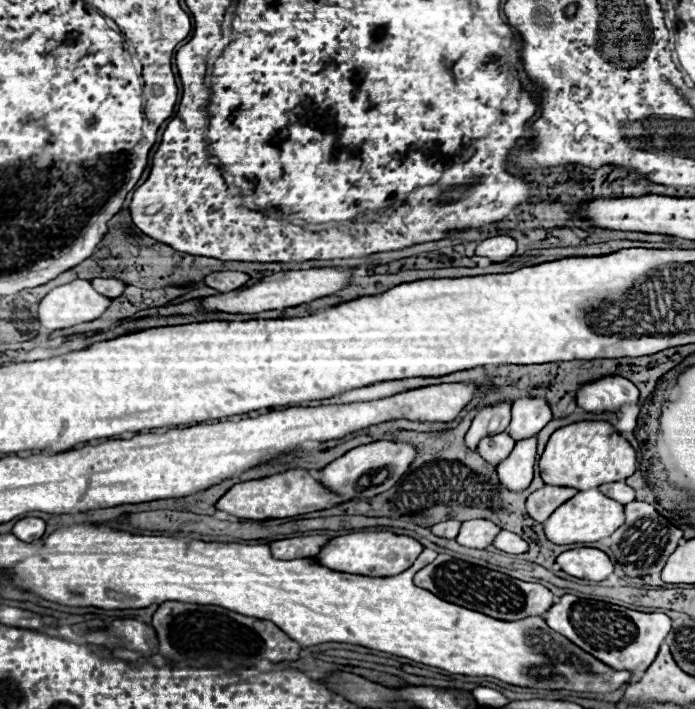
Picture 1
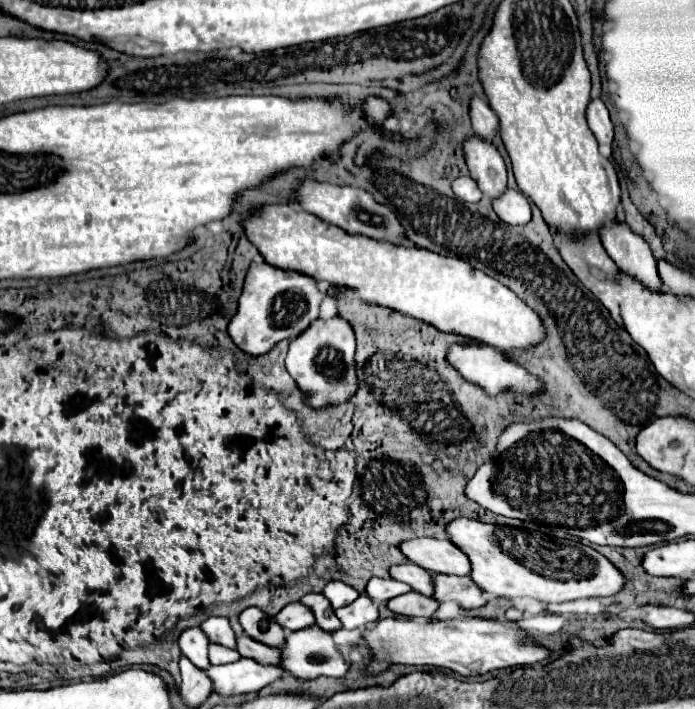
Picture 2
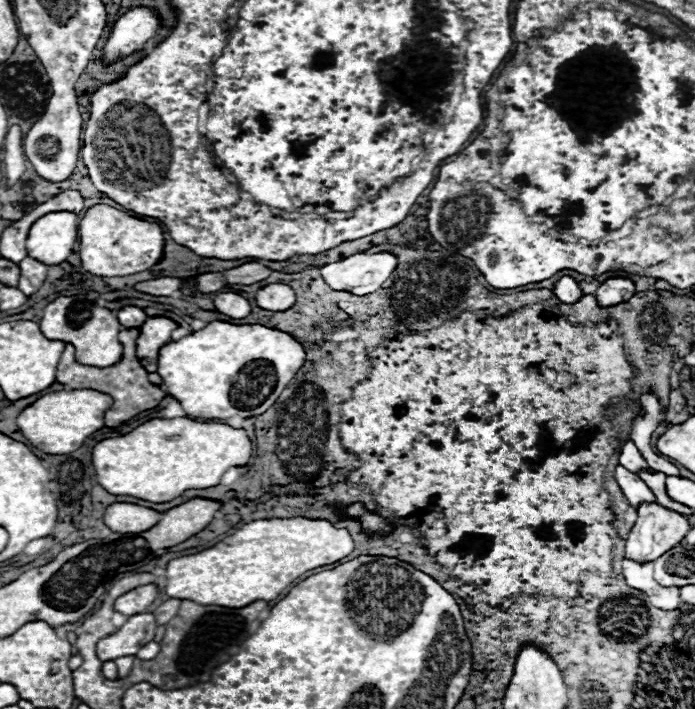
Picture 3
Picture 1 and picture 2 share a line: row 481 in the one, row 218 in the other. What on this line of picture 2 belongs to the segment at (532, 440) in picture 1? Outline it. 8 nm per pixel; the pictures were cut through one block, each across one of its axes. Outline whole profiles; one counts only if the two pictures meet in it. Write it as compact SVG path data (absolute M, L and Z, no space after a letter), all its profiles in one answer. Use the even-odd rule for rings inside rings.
M508 188L498 200L492 202L492 206L494 206L494 212L500 216L500 220L506 224L524 226L532 220L530 204L528 204L526 196L518 190Z

